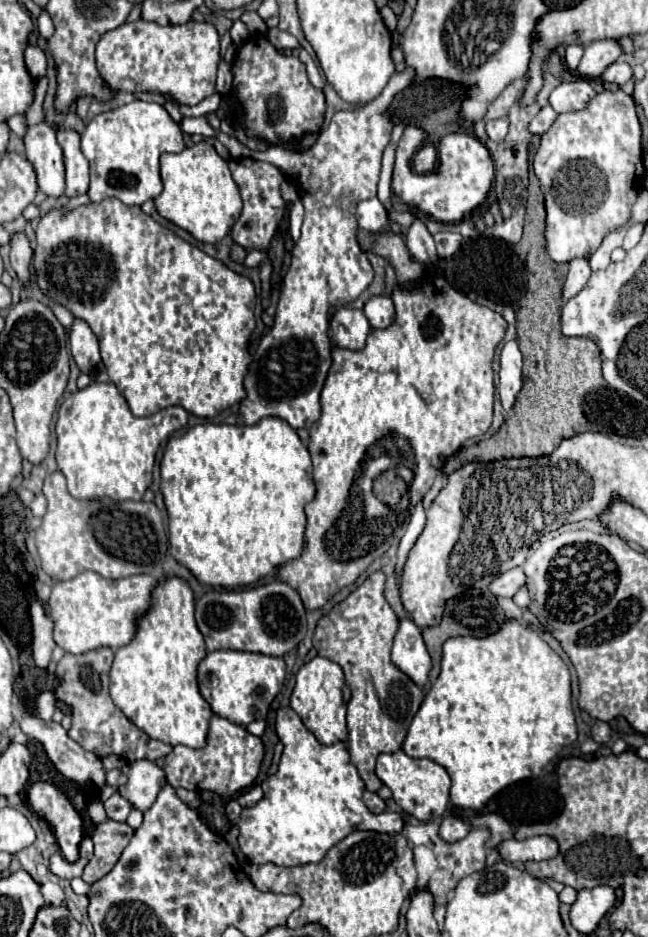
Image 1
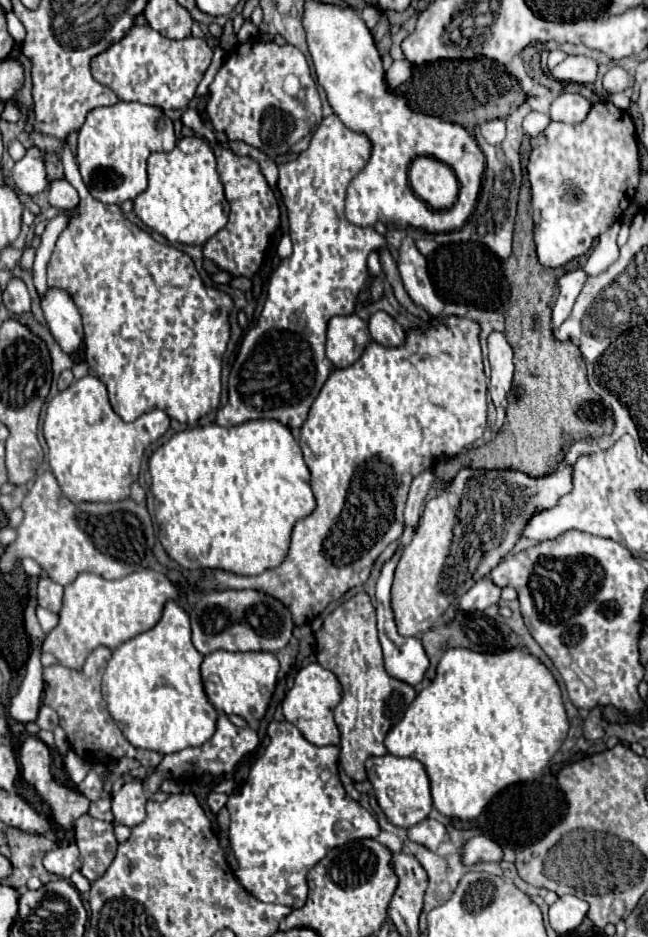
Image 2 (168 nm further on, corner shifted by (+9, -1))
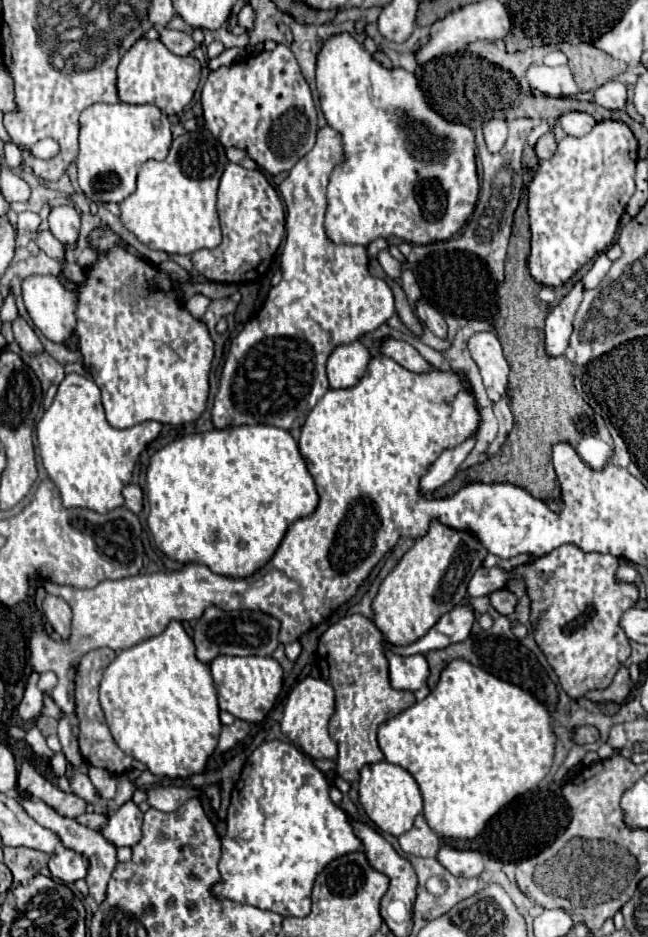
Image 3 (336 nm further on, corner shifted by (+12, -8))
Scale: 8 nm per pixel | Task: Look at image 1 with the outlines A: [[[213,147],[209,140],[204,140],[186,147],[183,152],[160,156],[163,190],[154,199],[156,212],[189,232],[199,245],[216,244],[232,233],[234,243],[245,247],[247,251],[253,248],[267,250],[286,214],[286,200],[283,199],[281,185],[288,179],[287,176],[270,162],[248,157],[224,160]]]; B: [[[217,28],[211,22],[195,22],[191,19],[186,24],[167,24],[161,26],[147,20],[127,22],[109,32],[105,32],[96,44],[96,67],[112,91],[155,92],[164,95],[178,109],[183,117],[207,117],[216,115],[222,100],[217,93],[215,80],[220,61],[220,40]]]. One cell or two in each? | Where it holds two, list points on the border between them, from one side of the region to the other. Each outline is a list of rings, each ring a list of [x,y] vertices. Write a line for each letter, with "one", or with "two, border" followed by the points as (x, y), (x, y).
A: two, border (228, 160), (227, 167), (241, 199), (241, 210), (231, 226), (232, 232)
B: two, border (216, 93), (208, 95), (194, 105), (180, 103), (170, 93), (164, 95)

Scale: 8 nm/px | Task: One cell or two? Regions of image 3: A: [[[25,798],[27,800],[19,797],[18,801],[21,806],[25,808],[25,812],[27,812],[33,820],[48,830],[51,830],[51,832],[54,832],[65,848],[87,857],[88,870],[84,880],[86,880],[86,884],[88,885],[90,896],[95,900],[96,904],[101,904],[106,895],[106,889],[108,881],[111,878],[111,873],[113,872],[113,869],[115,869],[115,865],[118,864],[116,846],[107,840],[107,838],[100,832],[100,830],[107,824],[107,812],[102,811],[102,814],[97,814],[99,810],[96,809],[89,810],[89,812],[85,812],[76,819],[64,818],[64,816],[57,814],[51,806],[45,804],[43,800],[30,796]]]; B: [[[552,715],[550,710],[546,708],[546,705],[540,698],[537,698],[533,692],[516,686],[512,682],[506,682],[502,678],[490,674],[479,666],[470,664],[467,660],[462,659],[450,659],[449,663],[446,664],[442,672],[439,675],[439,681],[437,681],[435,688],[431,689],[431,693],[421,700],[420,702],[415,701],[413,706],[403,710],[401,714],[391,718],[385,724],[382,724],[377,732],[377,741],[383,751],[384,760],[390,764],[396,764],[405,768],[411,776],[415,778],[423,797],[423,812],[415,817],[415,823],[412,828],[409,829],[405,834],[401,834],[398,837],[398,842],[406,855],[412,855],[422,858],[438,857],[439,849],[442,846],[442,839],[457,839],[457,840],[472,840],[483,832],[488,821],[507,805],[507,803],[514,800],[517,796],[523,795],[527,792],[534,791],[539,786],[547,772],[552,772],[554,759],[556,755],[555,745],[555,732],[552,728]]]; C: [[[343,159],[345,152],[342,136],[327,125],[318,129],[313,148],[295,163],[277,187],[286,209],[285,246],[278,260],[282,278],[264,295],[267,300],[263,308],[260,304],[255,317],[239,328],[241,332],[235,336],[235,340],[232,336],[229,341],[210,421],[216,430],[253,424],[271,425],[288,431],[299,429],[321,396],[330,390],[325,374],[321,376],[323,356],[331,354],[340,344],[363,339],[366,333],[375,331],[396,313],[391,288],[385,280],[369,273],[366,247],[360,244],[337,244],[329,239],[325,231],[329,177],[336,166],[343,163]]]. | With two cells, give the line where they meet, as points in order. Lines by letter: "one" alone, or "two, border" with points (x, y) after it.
A: two, border (75, 819), (81, 824), (99, 831)
B: two, border (422, 812), (426, 823), (442, 838)
C: one

